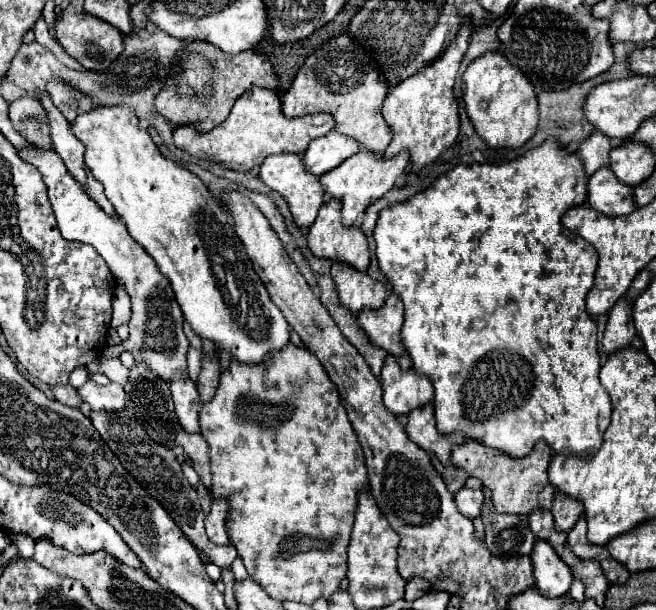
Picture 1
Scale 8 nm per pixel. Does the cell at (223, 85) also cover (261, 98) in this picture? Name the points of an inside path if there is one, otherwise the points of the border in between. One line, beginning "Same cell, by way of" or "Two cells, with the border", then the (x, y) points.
Two cells, with the border (175, 127), (190, 127), (192, 125), (200, 134), (209, 132), (228, 117), (232, 106), (246, 90), (256, 86), (270, 90), (276, 89)

